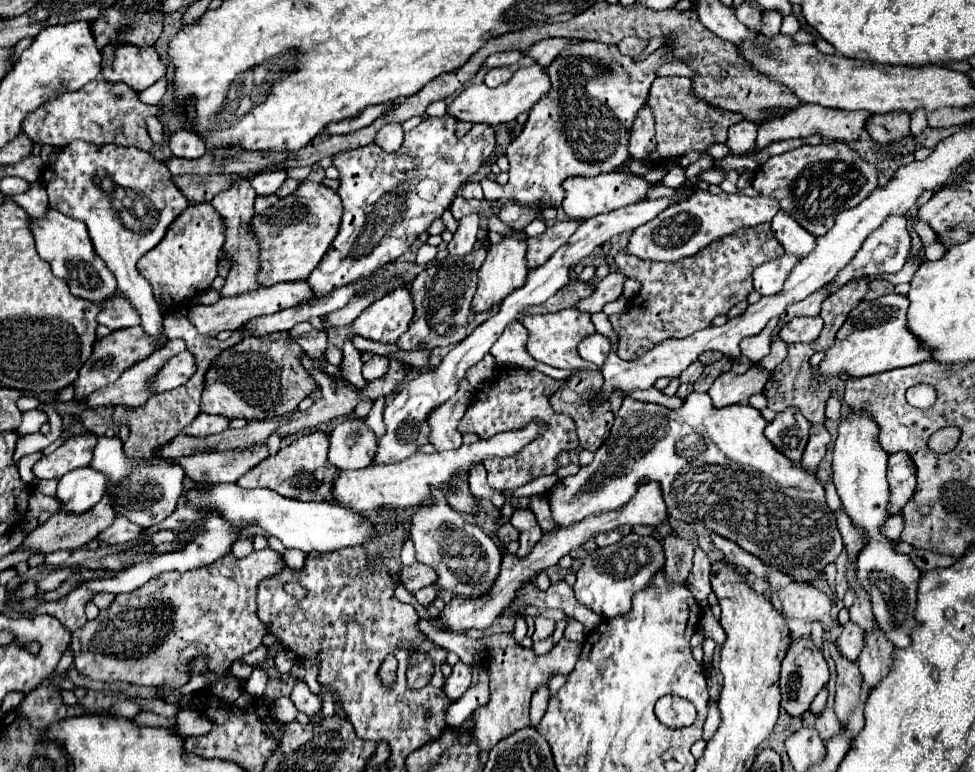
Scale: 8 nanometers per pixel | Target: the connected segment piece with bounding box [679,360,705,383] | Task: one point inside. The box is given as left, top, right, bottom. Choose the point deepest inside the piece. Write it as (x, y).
(694, 371)

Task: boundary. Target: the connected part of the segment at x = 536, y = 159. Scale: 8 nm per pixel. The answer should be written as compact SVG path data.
M584 41L580 45L574 45L574 49L566 49L566 53L562 53L562 57L558 57L558 61L548 67L554 89L538 105L534 105L522 133L506 149L510 165L508 183L500 185L484 178L481 181L484 197L516 201L538 209L558 209L564 201L562 183L568 177L596 177L616 171L616 167L628 159L632 123L636 121L638 111L648 101L652 81L658 77L656 71L662 65L670 63L664 55L672 55L672 49L668 45L660 47L644 61L634 61L622 55L616 45L606 45L600 41Z

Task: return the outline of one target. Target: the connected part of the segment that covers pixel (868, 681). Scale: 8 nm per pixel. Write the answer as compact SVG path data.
M876 627L876 631L866 633L864 649L858 657L862 687L866 693L870 693L890 673L892 663L894 663L894 645L890 645L890 641L882 637L882 631Z

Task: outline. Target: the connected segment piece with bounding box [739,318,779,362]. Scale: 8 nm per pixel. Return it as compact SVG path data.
M774 318L760 334L744 338L739 345L741 353L751 362L757 362L767 356L771 351L771 334L778 322L779 318Z

